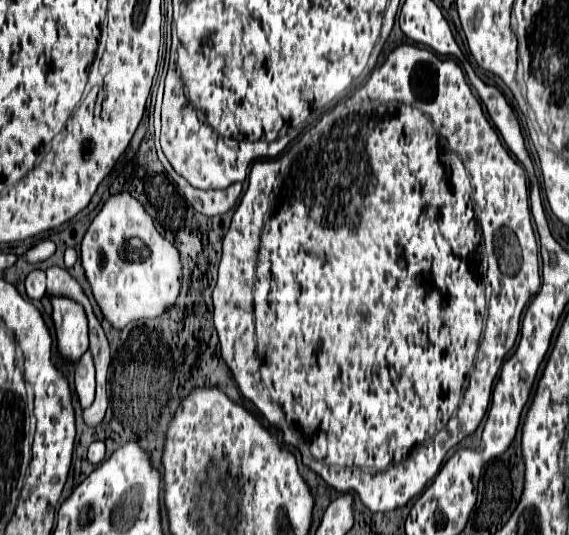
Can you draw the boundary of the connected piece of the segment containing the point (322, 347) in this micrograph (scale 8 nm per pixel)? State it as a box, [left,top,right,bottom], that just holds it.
[213,44,541,512]

